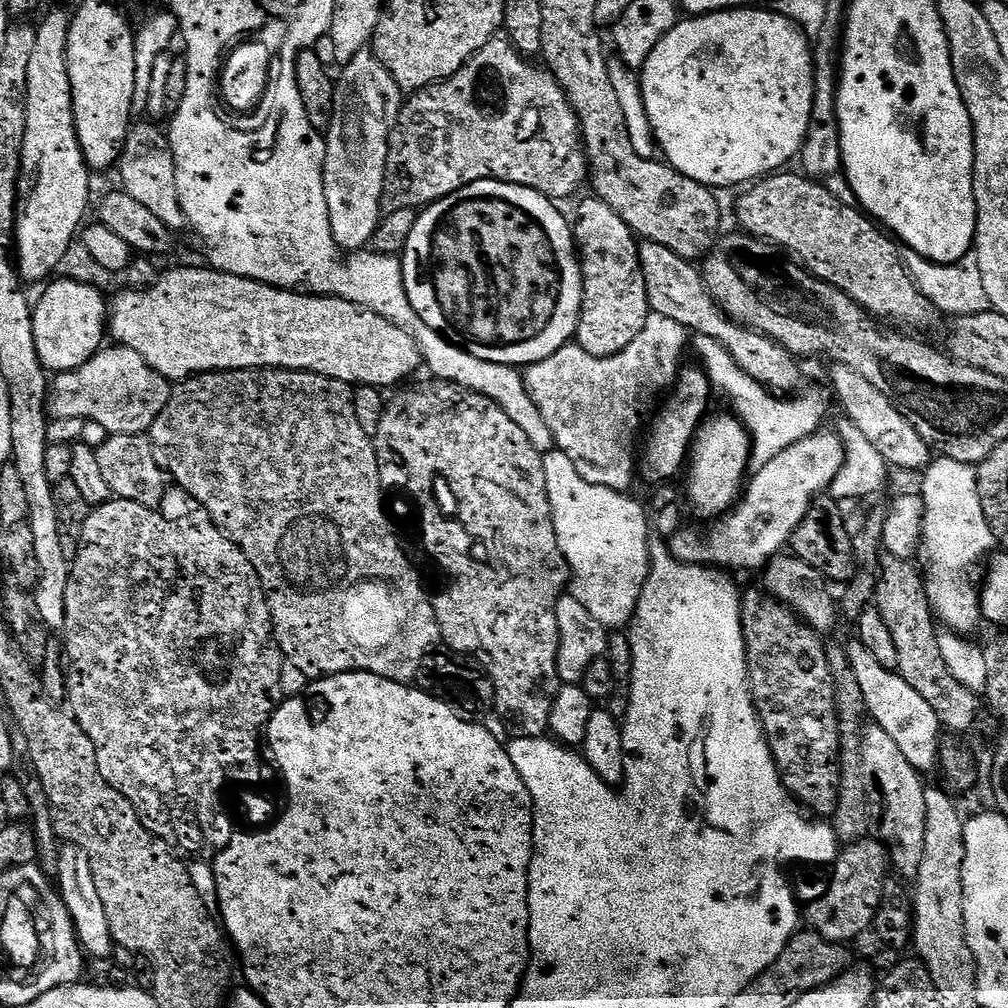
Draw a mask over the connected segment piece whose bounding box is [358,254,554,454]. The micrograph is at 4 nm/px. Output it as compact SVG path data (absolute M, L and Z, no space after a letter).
M364 255L359 257L361 258L360 296L358 295L360 307L369 308L374 314L386 318L386 322L394 322L394 326L406 330L406 334L413 336L420 348L423 363L432 371L431 375L435 379L449 380L451 384L460 384L472 392L482 393L496 403L502 411L510 414L510 418L514 418L514 422L518 422L522 430L526 430L526 438L530 438L530 442L540 453L553 451L550 426L546 426L538 406L534 406L524 385L523 375L511 364L495 364L474 358L474 354L465 352L463 348L459 348L451 340L441 336L430 326L426 326L426 322L418 318L414 306L410 306L410 298L406 294L404 285L403 263L394 256Z

